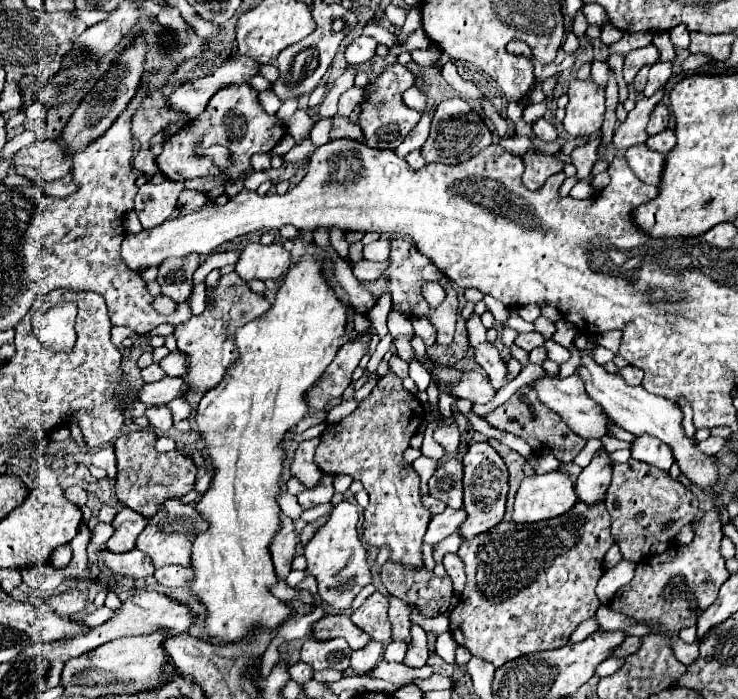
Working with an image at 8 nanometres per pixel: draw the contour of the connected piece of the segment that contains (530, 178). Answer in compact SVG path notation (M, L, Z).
M530 144L530 148L526 150L526 154L522 156L524 162L524 174L522 174L522 184L528 190L538 190L544 186L544 182L552 176L564 170L564 162L554 158L554 156L546 156L542 152L538 152L538 148L534 144Z

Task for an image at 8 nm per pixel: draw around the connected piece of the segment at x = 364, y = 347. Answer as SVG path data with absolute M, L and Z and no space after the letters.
M360 334L356 340L346 342L338 350L334 362L326 368L322 378L306 394L308 414L296 426L292 426L290 432L302 434L310 426L326 422L326 412L324 412L326 402L342 396L344 390L350 386L352 372L356 370L360 358L368 352L368 344L370 344L370 336L368 334Z

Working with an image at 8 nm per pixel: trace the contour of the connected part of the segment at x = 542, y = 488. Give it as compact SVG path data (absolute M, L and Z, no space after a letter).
M554 470L522 480L514 500L514 522L540 522L566 514L578 502L568 472Z

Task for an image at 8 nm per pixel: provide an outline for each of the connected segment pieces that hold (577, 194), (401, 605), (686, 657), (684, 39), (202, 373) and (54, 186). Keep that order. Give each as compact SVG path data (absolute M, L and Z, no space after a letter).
M590 175L585 180L578 181L571 189L570 196L578 200L591 198L595 193L595 189L590 184L592 178L593 175Z
M388 596L388 602L390 602L390 622L392 622L392 628L394 628L394 640L402 638L410 644L410 606L402 600L398 600L396 596Z
M672 638L670 640L670 646L674 650L674 656L684 664L684 666L690 666L690 662L694 662L698 658L698 642L688 644L682 642L680 638Z
M676 26L674 30L670 30L670 38L672 38L672 44L676 48L688 50L688 46L690 46L690 32L686 30L686 26Z
M230 272L220 278L220 284L212 292L212 298L212 308L206 308L206 312L202 312L200 316L192 316L184 324L178 324L174 332L178 340L178 350L188 354L190 358L190 374L182 378L186 378L190 386L194 386L194 392L208 392L224 378L228 366L234 364L238 358L238 348L234 344L236 328L256 320L270 308L270 302L262 294L252 292L248 284L242 278L238 278L236 272Z
M66 174L64 178L60 180L54 180L54 182L46 182L42 186L42 190L48 194L48 196L58 196L58 198L66 198L70 194L74 194L78 188L76 184L72 182L72 174Z

